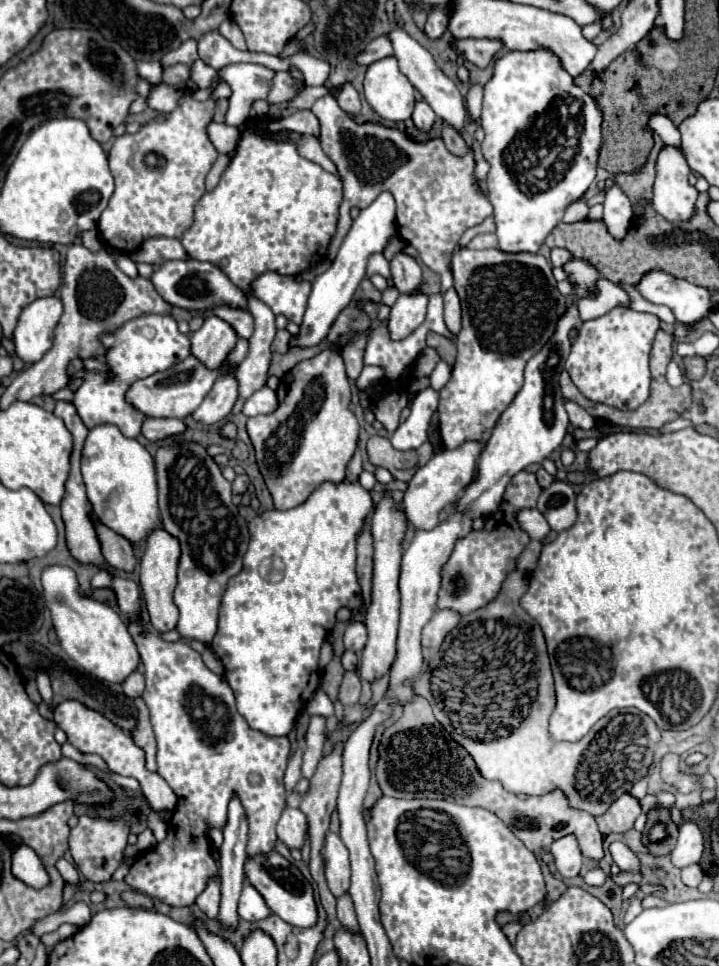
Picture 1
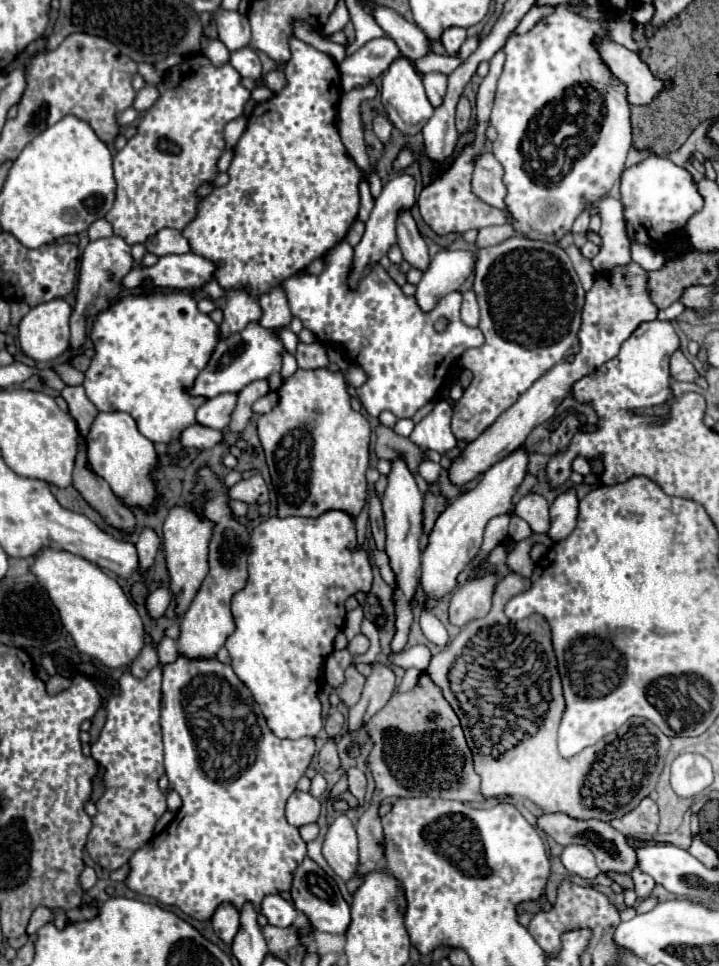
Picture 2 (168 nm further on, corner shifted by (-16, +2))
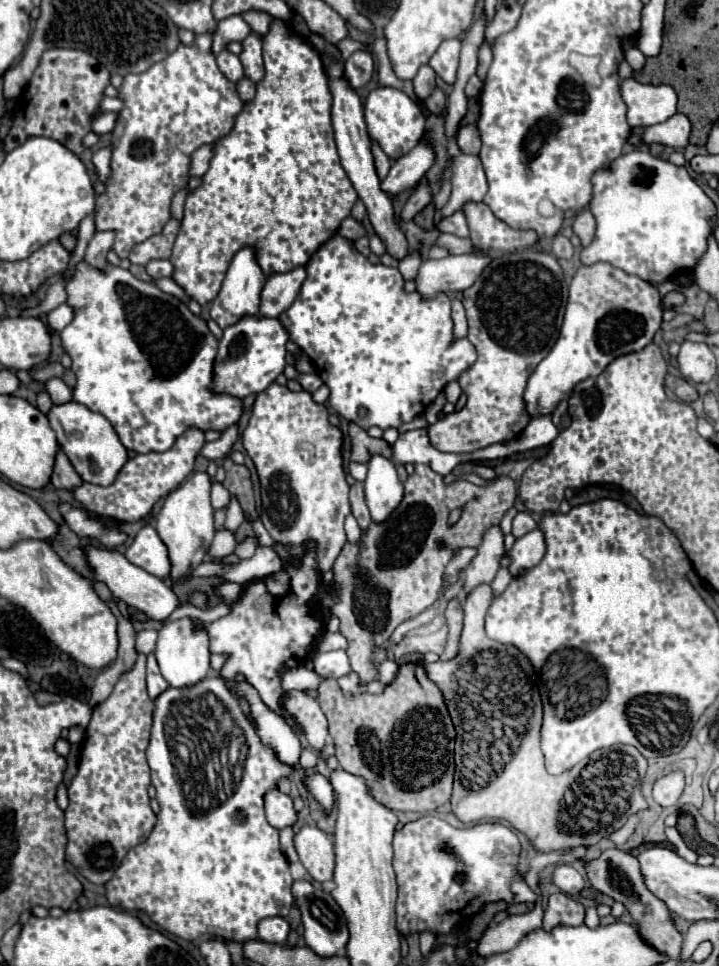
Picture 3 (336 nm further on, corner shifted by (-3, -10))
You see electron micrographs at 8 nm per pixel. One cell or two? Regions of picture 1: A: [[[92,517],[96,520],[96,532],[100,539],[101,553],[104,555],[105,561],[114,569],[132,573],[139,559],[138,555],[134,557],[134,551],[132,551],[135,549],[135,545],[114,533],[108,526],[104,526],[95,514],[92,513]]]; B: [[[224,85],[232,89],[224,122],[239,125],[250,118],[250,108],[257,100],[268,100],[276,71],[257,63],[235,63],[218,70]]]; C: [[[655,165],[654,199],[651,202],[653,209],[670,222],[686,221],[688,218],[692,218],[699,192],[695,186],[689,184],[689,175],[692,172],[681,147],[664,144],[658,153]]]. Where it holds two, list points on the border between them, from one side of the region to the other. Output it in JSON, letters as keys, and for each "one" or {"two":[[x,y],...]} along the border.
{"A":"one","B":"one","C":"one"}

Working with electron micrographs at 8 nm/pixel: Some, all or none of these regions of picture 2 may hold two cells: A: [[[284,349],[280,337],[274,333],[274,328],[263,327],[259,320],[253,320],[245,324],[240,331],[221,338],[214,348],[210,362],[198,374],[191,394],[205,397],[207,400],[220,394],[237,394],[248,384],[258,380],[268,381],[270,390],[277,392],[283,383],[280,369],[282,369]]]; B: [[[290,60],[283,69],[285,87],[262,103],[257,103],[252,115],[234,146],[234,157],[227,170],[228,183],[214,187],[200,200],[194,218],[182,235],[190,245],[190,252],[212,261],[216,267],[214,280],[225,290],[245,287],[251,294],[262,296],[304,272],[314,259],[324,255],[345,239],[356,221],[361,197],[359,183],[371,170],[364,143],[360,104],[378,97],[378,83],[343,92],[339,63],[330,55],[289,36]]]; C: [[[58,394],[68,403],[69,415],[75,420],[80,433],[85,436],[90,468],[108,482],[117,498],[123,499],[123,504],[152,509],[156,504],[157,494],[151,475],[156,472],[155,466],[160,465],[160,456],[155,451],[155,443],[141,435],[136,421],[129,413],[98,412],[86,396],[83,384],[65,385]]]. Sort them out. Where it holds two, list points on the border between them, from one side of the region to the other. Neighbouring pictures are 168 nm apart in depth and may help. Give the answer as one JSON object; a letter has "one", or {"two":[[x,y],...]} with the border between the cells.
{"A":"one","B":{"two":[[343,92],[337,106],[336,122],[339,135],[341,143],[363,176]]},"C":{"two":[[97,411],[89,424],[87,433],[84,435]]}}

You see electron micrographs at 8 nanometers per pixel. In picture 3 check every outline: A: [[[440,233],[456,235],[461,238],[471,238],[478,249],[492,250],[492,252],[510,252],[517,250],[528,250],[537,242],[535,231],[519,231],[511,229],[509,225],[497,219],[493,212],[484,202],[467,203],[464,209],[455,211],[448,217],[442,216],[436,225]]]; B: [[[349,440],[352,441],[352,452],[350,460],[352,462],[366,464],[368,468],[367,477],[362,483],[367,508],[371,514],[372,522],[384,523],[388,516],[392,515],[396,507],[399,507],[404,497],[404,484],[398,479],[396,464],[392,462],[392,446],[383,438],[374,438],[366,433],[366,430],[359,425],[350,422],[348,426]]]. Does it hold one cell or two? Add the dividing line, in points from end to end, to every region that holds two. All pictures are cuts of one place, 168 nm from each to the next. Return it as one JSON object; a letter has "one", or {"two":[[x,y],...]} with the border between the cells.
{"A":{"two":[[462,209],[466,223],[470,237]]},"B":{"two":[[391,460],[381,454],[373,454],[365,463]]}}

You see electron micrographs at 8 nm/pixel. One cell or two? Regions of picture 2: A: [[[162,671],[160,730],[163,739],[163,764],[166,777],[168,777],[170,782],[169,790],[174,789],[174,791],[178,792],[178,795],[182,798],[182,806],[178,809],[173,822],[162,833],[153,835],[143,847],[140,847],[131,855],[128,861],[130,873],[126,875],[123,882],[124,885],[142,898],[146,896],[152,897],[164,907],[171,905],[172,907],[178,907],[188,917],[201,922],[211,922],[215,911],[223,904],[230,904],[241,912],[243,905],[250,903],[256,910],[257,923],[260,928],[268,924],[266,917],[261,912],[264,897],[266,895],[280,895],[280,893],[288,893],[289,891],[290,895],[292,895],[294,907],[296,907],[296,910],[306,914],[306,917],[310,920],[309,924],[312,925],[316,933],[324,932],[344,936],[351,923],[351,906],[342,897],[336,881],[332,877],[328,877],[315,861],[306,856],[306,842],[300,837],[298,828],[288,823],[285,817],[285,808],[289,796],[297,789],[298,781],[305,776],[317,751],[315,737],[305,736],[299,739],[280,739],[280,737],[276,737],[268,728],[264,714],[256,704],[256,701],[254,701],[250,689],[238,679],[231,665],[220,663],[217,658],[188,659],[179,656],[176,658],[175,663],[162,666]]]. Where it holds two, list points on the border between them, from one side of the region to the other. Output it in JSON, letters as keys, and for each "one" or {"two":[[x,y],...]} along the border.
{"A":{"two":[[306,856],[293,871],[289,891]]}}

